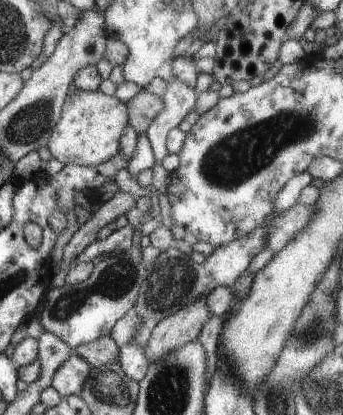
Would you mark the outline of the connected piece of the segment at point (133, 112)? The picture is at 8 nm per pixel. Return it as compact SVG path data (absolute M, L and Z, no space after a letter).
M143 88L128 100L125 106L127 107L128 124L139 135L146 132L151 120L161 112L163 100Z

